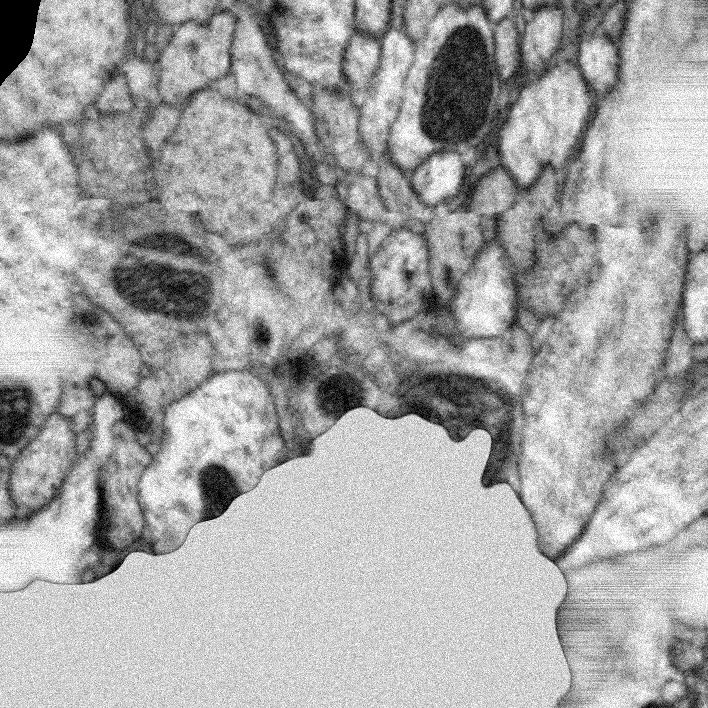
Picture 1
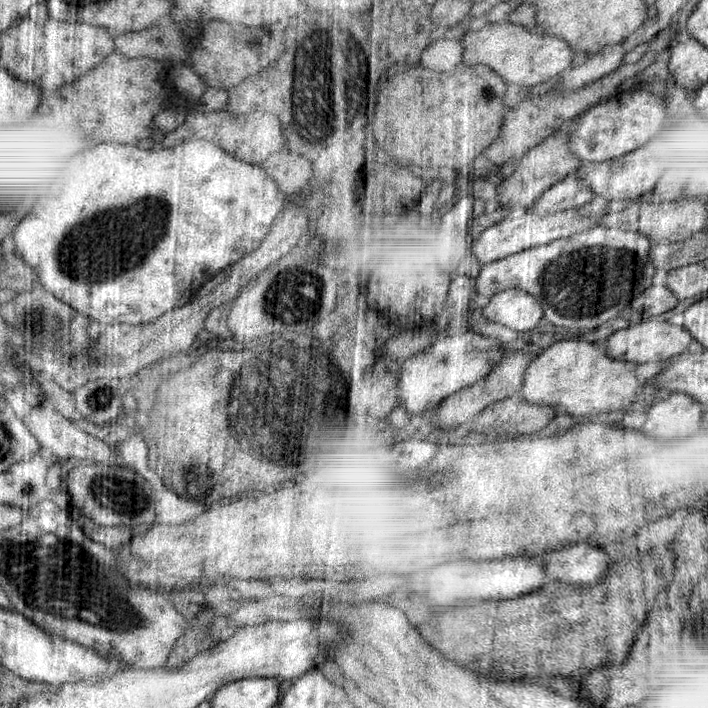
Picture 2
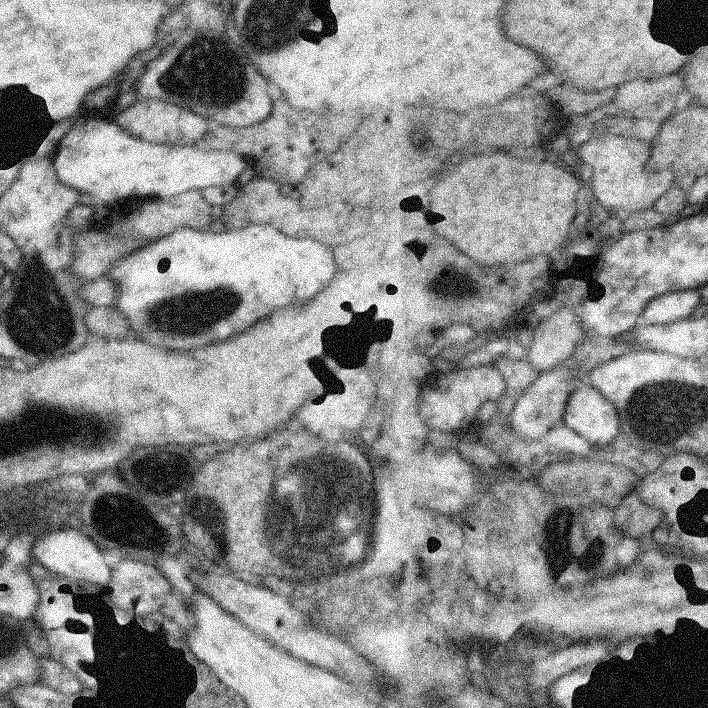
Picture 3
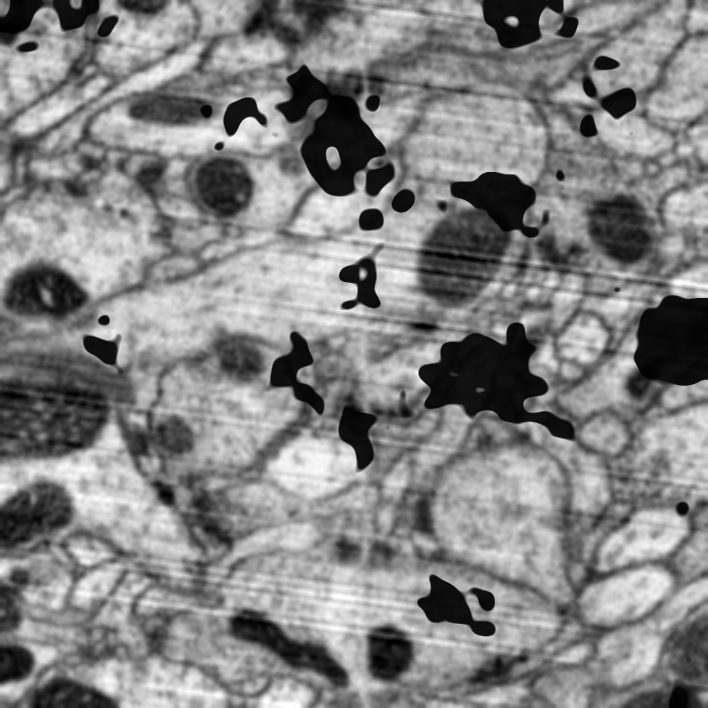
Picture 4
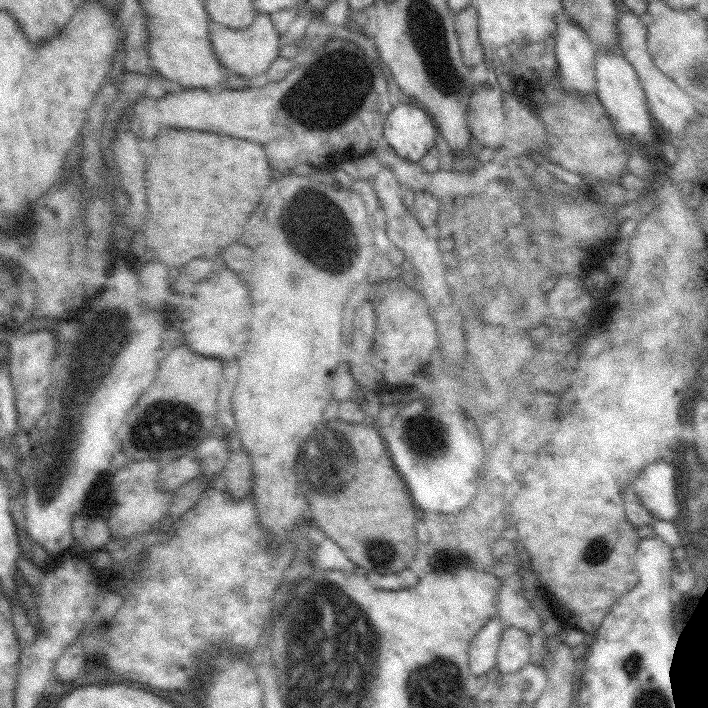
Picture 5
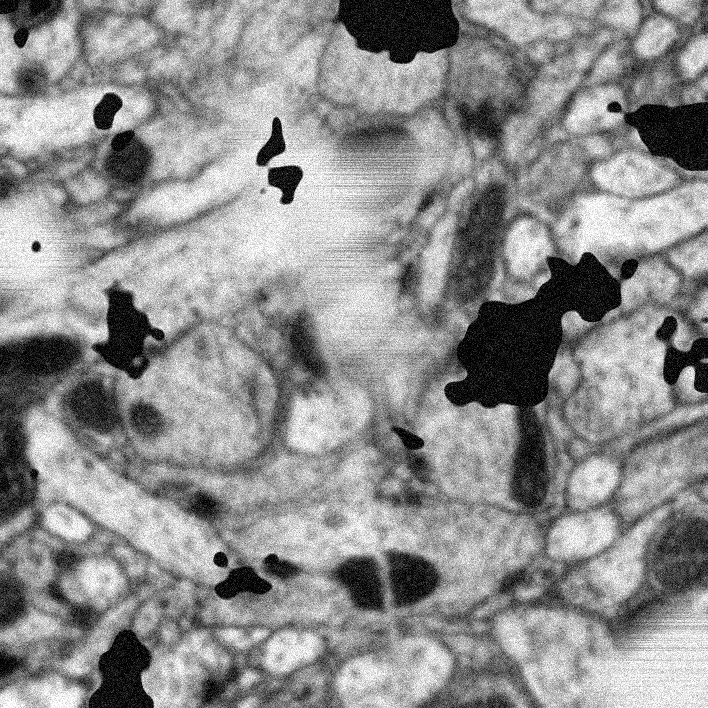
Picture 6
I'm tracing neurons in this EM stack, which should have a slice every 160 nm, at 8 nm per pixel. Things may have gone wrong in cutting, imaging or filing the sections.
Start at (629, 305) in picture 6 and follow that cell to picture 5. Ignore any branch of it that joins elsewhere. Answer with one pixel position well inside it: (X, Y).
(467, 22)

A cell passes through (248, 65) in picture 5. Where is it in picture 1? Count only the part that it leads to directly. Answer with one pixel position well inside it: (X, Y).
(194, 55)

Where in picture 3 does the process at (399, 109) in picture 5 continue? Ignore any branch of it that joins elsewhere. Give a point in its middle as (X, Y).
(593, 415)

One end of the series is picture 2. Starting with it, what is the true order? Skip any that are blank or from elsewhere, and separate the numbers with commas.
2, 1, 3, 6, 4, 5

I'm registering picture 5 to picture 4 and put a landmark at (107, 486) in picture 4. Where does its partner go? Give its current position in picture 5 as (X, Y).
(426, 633)

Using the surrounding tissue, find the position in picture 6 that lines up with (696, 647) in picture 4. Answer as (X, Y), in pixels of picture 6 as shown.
(683, 549)

